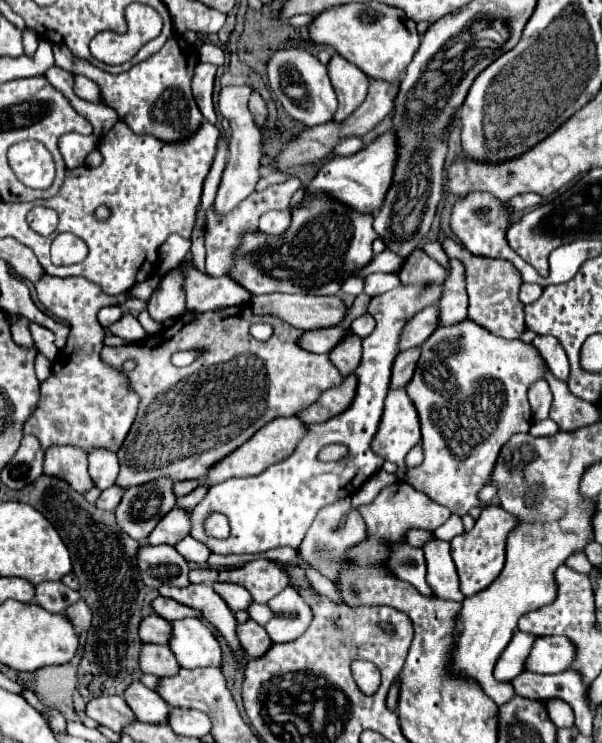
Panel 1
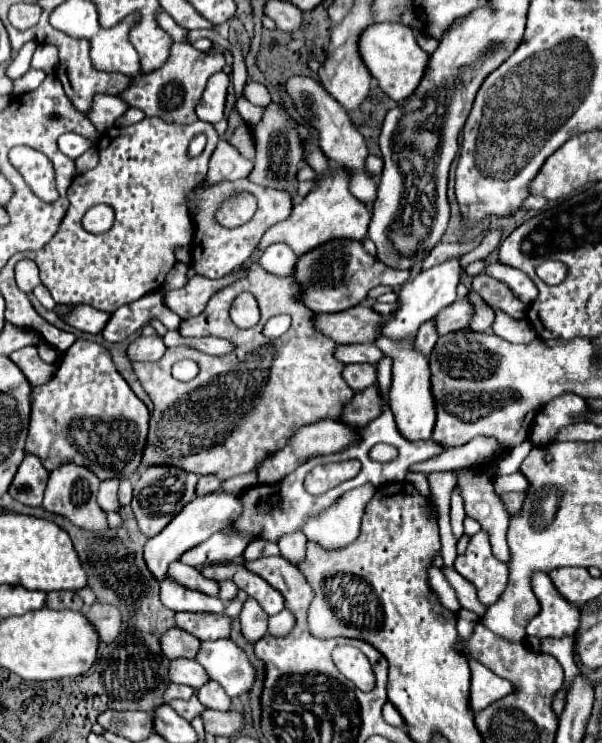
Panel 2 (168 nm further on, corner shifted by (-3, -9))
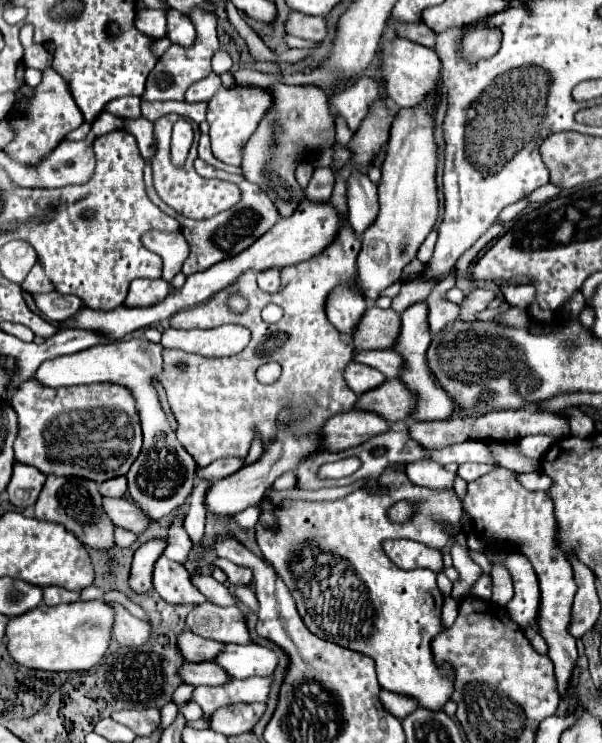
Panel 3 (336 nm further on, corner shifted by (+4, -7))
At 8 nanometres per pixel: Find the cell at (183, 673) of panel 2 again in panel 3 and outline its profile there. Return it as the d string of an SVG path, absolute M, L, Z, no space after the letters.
M215 661L209 663L185 663L181 669L181 677L185 683L191 685L225 685L229 679L229 675L225 675L225 671L221 671L221 667Z

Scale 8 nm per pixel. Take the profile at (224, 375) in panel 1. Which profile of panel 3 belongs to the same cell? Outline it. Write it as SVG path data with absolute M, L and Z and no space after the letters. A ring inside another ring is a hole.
M379 97L379 101L373 103L373 107L369 107L369 115L363 119L357 133L353 133L353 139L347 145L347 149L351 151L351 159L345 167L335 171L335 191L331 195L331 205L341 217L339 235L325 251L321 251L321 255L315 255L305 263L297 263L289 269L283 269L281 289L273 295L263 293L257 287L255 273L247 271L229 289L219 291L205 303L179 311L171 317L169 323L175 329L201 329L237 323L251 331L249 347L231 357L205 359L175 349L163 351L165 371L161 373L159 383L165 387L169 405L179 423L177 437L185 445L185 449L195 457L199 467L207 467L209 463L221 457L245 457L249 453L249 445L255 437L255 431L261 433L265 445L273 441L277 433L277 411L281 411L285 405L295 405L295 429L301 435L315 431L329 417L355 407L359 397L345 383L343 371L353 361L353 355L357 355L357 349L345 339L341 339L339 331L329 323L325 315L325 301L337 285L353 285L357 275L355 259L359 255L361 241L347 221L347 179L353 171L369 171L379 151L389 141L389 131L395 115L397 111L391 111L387 107L387 97ZM233 293L241 293L247 299L247 309L243 313L233 313L229 309L227 299ZM267 303L277 303L283 309L281 321L267 325L261 319L261 309ZM269 361L279 363L283 373L275 383L261 385L255 377L255 371L259 365ZM177 363L183 363L185 369L177 369Z

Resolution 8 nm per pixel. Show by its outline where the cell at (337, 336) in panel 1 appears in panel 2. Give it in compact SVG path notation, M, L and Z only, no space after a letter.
M338 345L334 357L342 363L376 363L382 353L376 345Z

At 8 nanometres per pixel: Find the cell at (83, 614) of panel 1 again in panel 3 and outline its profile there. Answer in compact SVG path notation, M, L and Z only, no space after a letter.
M113 603L115 607L115 625L113 625L113 639L119 641L119 645L127 647L139 647L149 641L151 627L147 621L141 621L133 617L125 607L119 603Z

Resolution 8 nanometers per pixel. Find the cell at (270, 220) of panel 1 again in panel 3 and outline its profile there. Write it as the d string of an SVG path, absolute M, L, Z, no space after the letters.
M269 269L269 271L263 271L263 273L257 273L257 283L263 291L267 293L275 293L281 285L279 281L279 271L277 269Z

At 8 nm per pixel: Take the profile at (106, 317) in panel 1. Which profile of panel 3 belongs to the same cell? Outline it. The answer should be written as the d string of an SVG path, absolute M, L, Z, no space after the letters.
M57 291L45 293L45 295L33 295L33 301L37 309L53 323L61 323L65 319L71 319L81 309L81 299L73 295L61 295Z

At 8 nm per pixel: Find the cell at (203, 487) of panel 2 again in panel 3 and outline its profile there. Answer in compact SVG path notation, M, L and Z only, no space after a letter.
M217 459L209 467L197 469L197 477L199 479L213 479L213 481L217 481L217 479L229 477L235 471L239 471L243 467L243 463L245 463L245 459Z

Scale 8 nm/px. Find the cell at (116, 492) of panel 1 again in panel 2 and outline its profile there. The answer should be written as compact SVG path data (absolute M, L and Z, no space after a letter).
M122 479L122 483L120 483L118 501L120 501L120 507L130 505L130 501L132 501L132 483L128 479Z

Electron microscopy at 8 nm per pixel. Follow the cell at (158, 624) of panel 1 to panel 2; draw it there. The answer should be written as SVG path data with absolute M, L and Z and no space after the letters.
M172 627L160 637L160 645L162 645L162 653L168 659L178 659L178 657L194 659L196 651L200 647L200 639L192 637L190 633L186 633L178 627Z

